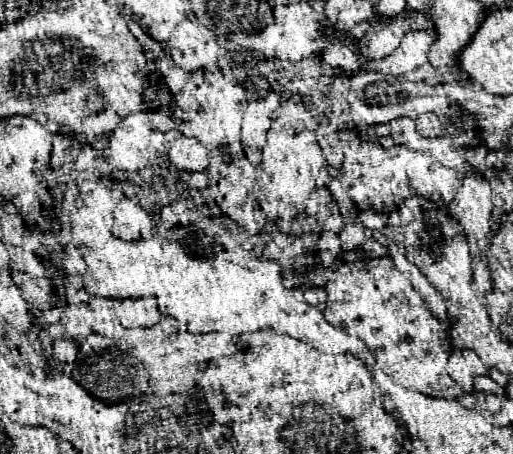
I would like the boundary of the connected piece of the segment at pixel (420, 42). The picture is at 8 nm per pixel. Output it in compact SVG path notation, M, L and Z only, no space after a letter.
M406 30L402 44L388 58L380 62L370 62L370 68L390 76L402 76L408 70L426 62L426 52L430 46L430 38L424 30Z

